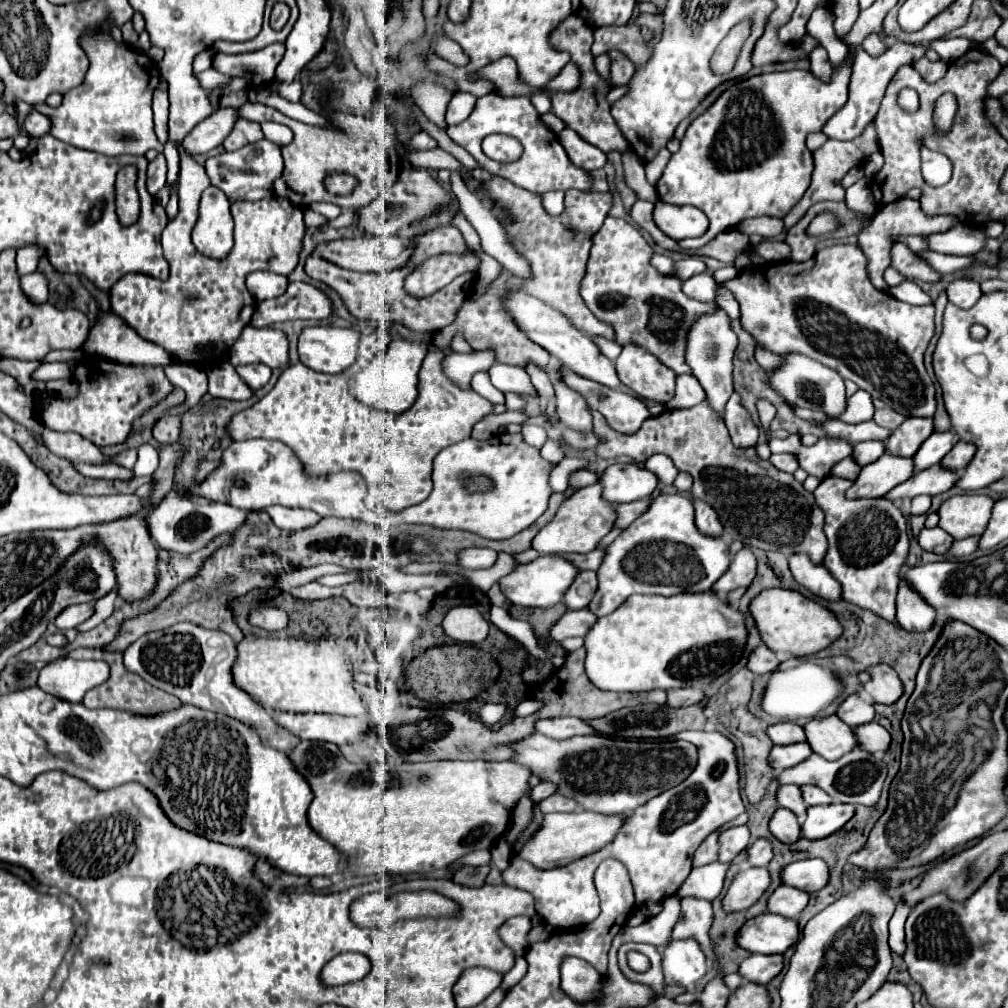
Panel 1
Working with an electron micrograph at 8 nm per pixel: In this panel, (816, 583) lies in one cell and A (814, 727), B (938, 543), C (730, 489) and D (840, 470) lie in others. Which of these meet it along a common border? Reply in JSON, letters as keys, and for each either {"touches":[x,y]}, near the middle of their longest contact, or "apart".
{"A":"apart","B":"apart","C":{"touches":[807,555]},"D":"apart"}

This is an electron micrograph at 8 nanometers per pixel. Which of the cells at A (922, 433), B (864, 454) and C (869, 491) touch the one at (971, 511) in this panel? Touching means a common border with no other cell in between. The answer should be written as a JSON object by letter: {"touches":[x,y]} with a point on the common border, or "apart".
{"A":"apart","B":"apart","C":"apart"}

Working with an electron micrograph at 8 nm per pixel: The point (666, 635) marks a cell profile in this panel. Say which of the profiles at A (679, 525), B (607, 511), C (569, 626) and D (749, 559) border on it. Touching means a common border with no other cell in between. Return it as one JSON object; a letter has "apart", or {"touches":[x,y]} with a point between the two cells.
{"A":{"touches":[655,593]},"B":"apart","C":{"touches":[591,627]},"D":{"touches":[717,593]}}

